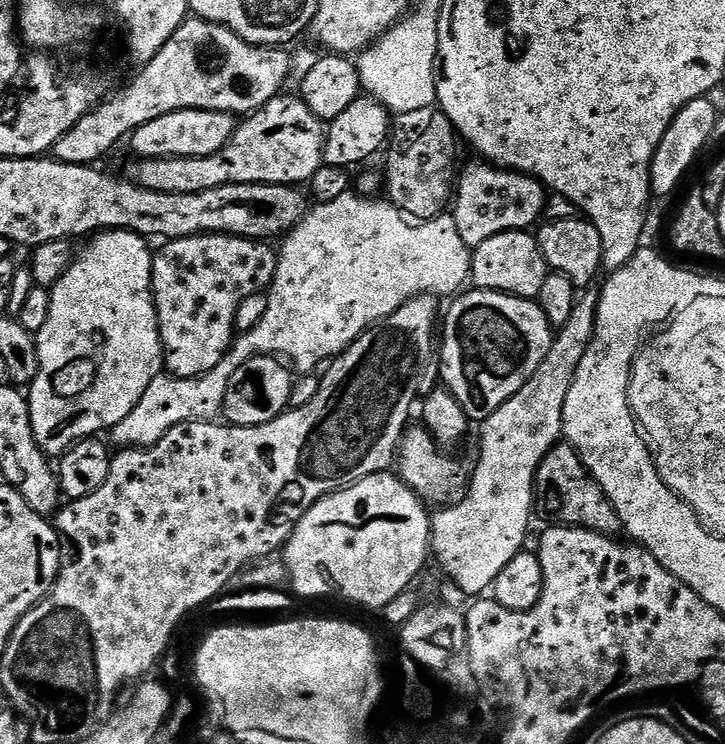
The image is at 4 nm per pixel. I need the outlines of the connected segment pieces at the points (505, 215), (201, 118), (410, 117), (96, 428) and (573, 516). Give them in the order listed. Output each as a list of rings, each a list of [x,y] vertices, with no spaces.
[[[479,162],[480,164],[468,164],[458,176],[458,183],[454,188],[454,204],[456,209],[451,209],[450,215],[456,219],[458,234],[462,242],[470,249],[482,246],[486,238],[494,238],[494,234],[503,232],[522,232],[531,229],[543,217],[544,197],[546,189],[534,176],[528,176],[525,172],[518,172],[514,168],[501,168],[491,162]]]
[[[183,108],[146,122],[130,137],[132,148],[139,159],[177,156],[178,158],[202,158],[214,154],[236,133],[237,117],[231,112]]]
[[[439,108],[403,112],[395,117],[386,153],[389,201],[415,221],[433,220],[445,211],[456,178],[455,128]]]
[[[114,228],[95,233],[87,241],[84,249],[75,253],[74,259],[66,271],[58,278],[58,282],[50,289],[50,314],[46,318],[46,326],[36,336],[36,377],[30,385],[30,399],[28,409],[30,410],[30,422],[34,430],[34,438],[38,446],[49,458],[59,458],[80,440],[86,440],[100,434],[100,431],[110,430],[142,398],[146,392],[146,386],[154,382],[156,376],[161,375],[164,351],[160,345],[160,327],[156,321],[156,303],[152,300],[152,261],[154,259],[153,249],[148,249],[149,241],[136,232],[128,232],[125,228]]]
[[[567,442],[555,444],[544,456],[536,469],[534,504],[549,516],[549,521],[570,528],[588,528],[591,532],[601,532],[604,536],[619,537],[622,525],[610,498],[598,486],[598,482],[588,472],[588,467],[580,461],[576,449]]]

